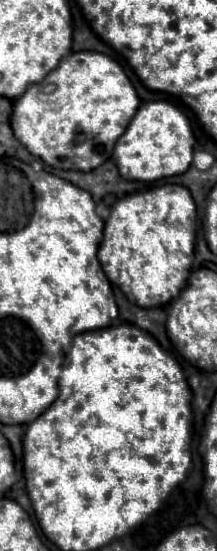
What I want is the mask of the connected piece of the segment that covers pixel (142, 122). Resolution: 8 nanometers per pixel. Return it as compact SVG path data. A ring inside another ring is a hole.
M163 100L143 102L135 118L129 122L125 134L117 140L113 160L125 180L155 182L159 178L183 174L193 160L193 144L195 138L189 120L175 104Z

